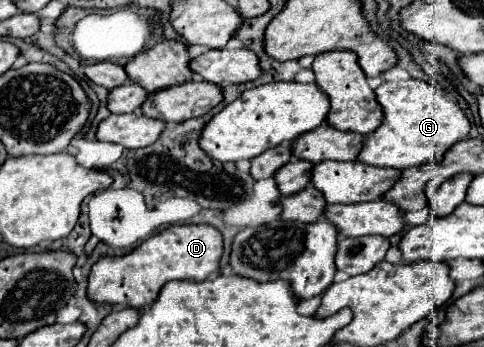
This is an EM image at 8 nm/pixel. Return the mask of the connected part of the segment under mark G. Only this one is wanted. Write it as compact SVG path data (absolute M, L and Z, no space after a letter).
M412 78L388 82L376 88L376 100L382 106L384 120L380 128L364 138L362 150L358 154L358 162L362 164L404 170L410 166L440 162L452 144L468 138L468 118L456 102L444 98L444 89L438 82L428 84Z

